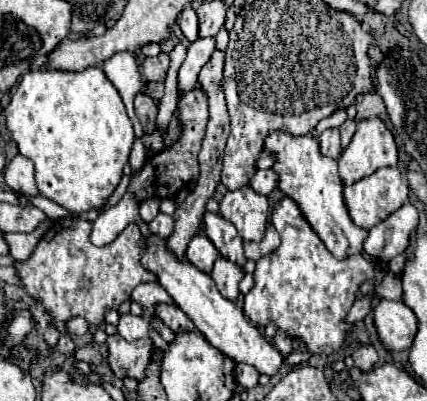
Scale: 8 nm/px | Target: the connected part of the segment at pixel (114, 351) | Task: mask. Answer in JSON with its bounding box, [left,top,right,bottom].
[107,335,153,381]

